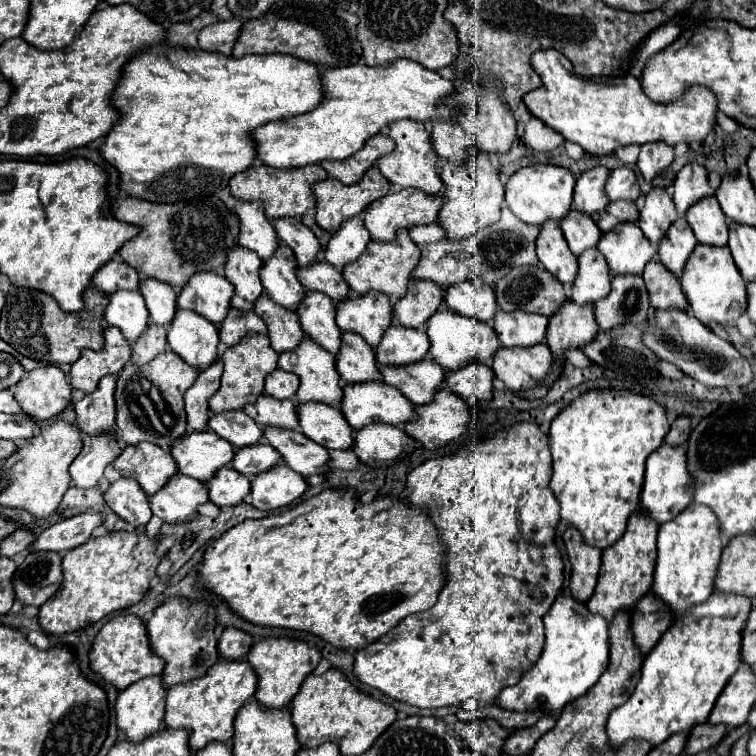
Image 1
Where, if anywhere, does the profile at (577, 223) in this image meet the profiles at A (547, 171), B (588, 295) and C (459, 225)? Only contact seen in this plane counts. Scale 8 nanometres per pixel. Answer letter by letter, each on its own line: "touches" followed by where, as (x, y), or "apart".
A: touches (566, 215)
B: touches (587, 250)
C: apart

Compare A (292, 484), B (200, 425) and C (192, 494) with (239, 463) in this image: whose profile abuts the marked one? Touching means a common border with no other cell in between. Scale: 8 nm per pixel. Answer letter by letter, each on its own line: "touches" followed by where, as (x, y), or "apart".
A: touches (266, 471)
B: apart
C: apart

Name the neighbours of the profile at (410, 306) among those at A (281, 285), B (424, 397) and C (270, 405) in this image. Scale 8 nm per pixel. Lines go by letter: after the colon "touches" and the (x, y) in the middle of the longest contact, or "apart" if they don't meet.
A: apart
B: apart
C: apart

